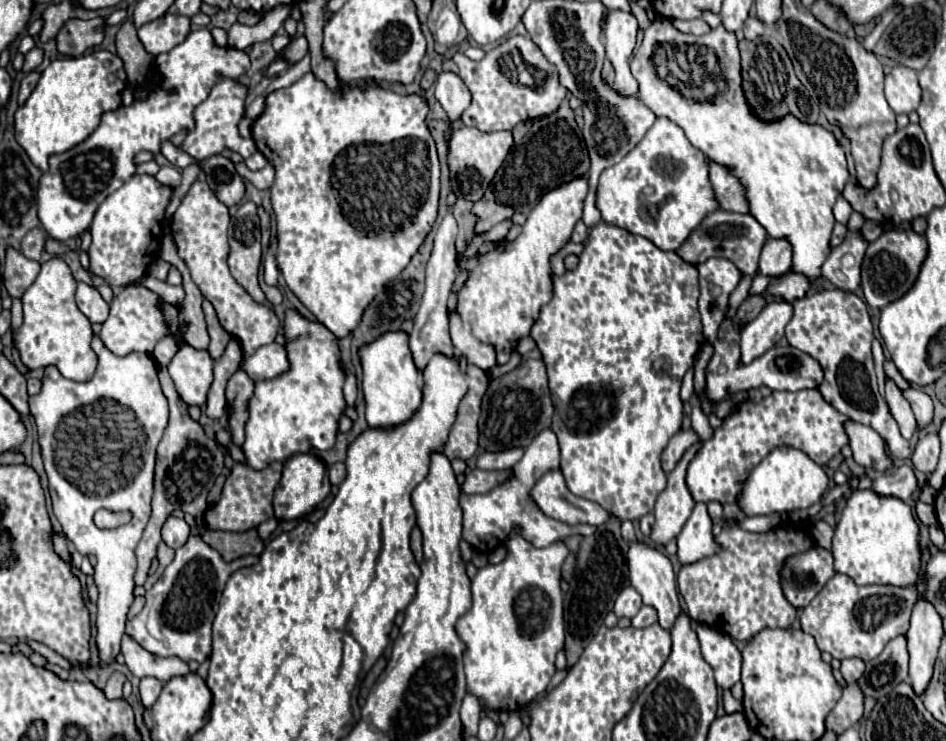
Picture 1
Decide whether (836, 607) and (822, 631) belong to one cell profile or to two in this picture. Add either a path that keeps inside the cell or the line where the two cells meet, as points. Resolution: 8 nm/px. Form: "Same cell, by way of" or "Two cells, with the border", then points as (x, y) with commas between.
Same cell, by way of (832, 621)

